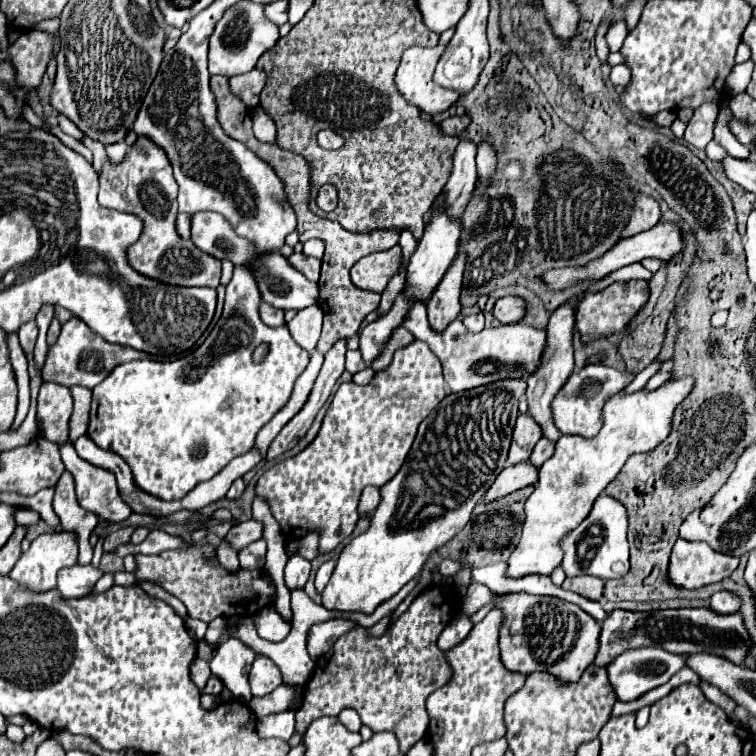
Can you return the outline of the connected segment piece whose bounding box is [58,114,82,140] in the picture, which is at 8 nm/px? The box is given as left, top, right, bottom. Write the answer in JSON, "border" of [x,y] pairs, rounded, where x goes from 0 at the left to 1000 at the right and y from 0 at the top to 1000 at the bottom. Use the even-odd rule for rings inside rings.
{"border":[[[77,151],[77,164],[79,164],[79,169],[87,175],[87,177],[93,177],[93,180],[98,180],[98,183],[103,183],[106,185],[106,172],[103,172],[103,167],[95,161],[95,159],[90,159],[87,153],[82,153],[82,151]]]}

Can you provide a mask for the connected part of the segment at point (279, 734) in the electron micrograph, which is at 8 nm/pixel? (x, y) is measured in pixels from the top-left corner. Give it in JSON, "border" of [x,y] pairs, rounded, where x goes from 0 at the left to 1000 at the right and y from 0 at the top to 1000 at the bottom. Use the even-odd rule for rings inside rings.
{"border":[[[376,939],[368,944],[357,944],[347,952],[341,952],[339,966],[344,974],[349,976],[373,976],[373,979],[384,979],[384,974],[389,971],[389,939]]]}

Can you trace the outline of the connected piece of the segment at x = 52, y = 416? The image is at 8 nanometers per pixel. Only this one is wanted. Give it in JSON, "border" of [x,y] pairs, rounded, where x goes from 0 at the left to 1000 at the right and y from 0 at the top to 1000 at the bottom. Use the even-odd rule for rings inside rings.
{"border":[[[56,505],[50,521],[50,550],[58,561],[58,577],[69,585],[90,582],[90,550],[95,548],[95,524],[87,511]]]}

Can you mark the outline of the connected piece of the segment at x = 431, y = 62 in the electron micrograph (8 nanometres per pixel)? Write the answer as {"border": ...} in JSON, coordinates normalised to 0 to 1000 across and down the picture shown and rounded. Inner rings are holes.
{"border":[[[545,61],[545,63],[537,63],[534,71],[532,71],[532,79],[529,79],[529,87],[526,87],[526,93],[524,93],[524,101],[521,101],[521,111],[524,111],[526,122],[532,124],[532,130],[534,130],[540,138],[556,143],[556,148],[558,148],[561,156],[566,156],[566,159],[569,159],[574,151],[593,146],[593,143],[595,143],[598,138],[603,138],[603,132],[606,132],[603,122],[571,111],[574,87],[577,87],[577,79],[582,77],[582,69],[585,69],[585,66],[587,66],[587,61],[574,61],[574,63]]]}

